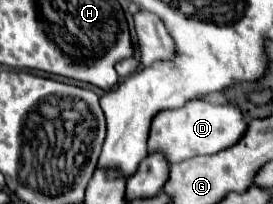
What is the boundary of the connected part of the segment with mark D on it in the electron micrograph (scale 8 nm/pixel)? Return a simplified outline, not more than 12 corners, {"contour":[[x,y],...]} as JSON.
{"contour":[[193,99],[153,117],[147,149],[169,163],[235,145],[233,105]]}

